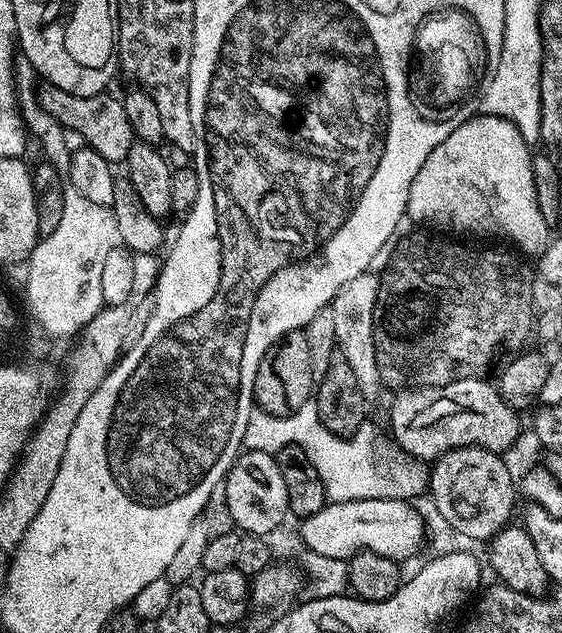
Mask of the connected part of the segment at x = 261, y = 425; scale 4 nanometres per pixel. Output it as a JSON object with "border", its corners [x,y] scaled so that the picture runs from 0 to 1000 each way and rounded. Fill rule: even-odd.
{"border":[[[557,637],[541,640],[512,652],[509,659],[491,659],[475,649],[452,645],[440,662],[440,681],[432,681],[431,705],[491,719],[504,706],[530,703],[539,706],[539,719],[553,725],[553,738],[568,744],[575,757],[575,776],[585,791],[637,791],[639,788],[703,787],[737,790],[762,771],[758,739],[738,725],[703,719],[676,722],[671,697],[655,675],[644,675],[626,690],[605,690],[585,679],[568,662]]]}

